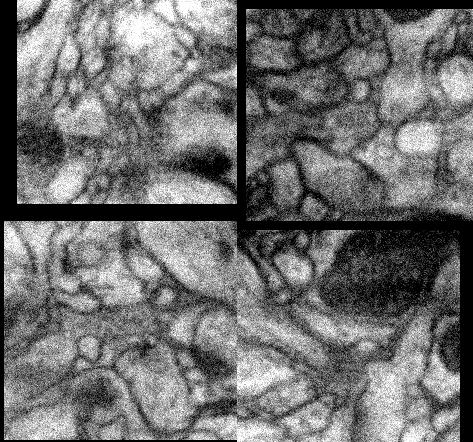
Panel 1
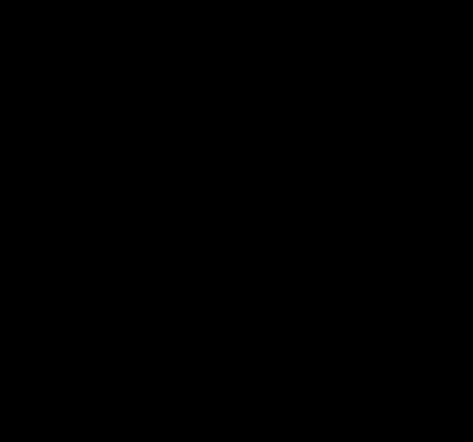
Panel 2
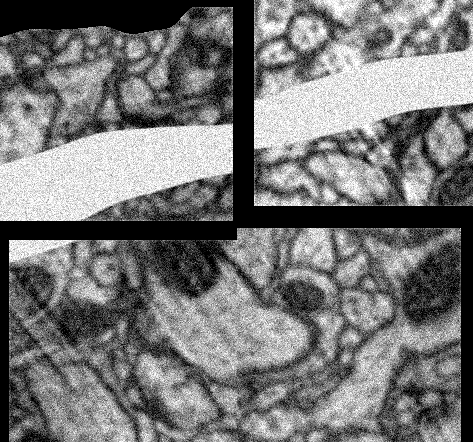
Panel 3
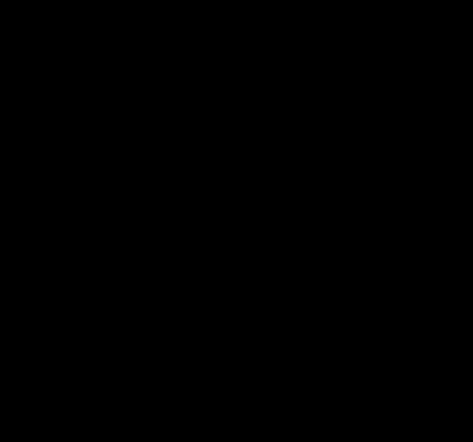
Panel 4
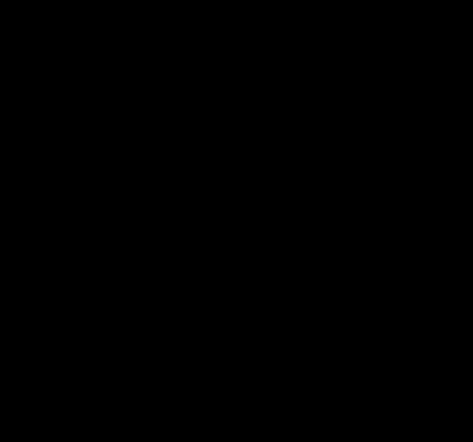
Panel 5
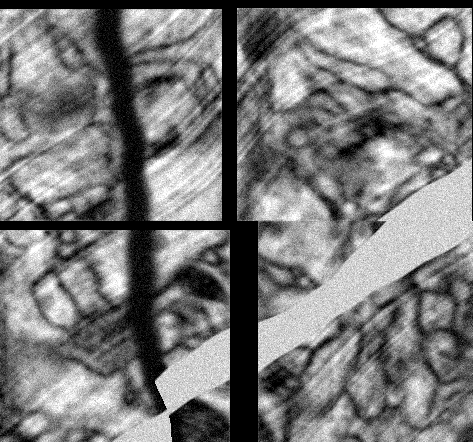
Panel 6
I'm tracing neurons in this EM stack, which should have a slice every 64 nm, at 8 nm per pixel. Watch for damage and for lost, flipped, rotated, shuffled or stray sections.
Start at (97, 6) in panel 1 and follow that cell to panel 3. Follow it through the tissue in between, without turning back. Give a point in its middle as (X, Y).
(80, 88)

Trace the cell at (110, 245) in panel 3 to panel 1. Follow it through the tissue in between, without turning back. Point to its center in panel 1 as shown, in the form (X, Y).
(93, 62)

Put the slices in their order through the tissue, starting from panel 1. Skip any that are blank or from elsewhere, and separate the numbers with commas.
1, 6, 3

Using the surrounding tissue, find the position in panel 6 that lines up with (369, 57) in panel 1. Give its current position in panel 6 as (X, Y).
(424, 404)

